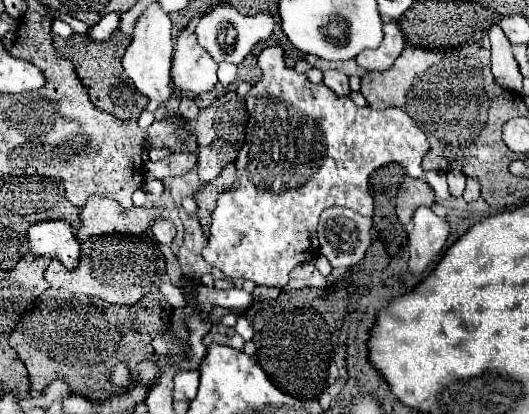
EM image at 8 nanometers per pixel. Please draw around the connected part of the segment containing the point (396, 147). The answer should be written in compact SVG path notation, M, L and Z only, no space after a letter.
M270 45L266 47L260 55L258 55L258 65L262 69L262 79L252 85L252 89L246 93L246 109L248 109L248 123L246 123L246 139L244 139L244 145L242 149L238 151L238 157L234 161L236 166L236 182L233 187L225 191L220 195L218 203L216 203L216 209L212 213L212 225L210 225L210 237L208 237L208 245L202 249L202 257L218 267L228 279L250 279L254 281L256 285L266 285L266 287L284 287L288 283L288 273L300 265L300 263L308 263L316 257L316 225L318 225L318 217L324 209L328 207L348 207L348 209L354 209L356 213L360 215L366 215L366 217L372 217L374 213L374 199L370 195L370 185L368 185L368 179L370 175L380 169L380 165L388 165L388 163L394 163L398 167L402 167L410 177L416 177L420 179L422 177L422 167L420 167L420 161L424 159L424 155L428 153L430 145L428 145L428 139L426 135L422 133L420 127L416 127L416 123L402 111L402 109L396 109L396 107L388 107L388 109L382 109L382 111L376 111L372 107L356 107L350 97L340 97L336 95L334 91L330 91L324 83L320 85L314 85L306 79L306 75L294 71L294 69L288 69L284 65L284 51L278 47L278 45Z

